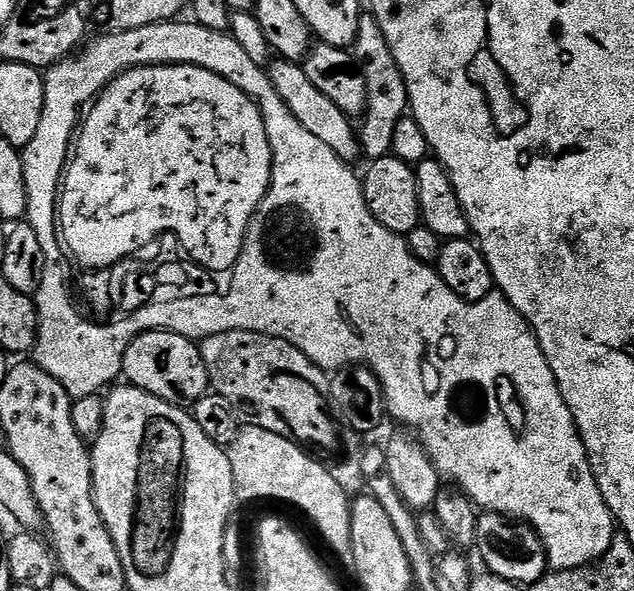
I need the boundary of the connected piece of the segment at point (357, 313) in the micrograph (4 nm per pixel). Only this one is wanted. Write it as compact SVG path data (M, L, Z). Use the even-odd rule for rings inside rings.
M168 20L166 22L154 22L153 24L145 24L145 28L129 28L128 30L113 30L110 32L103 32L103 35L100 38L92 37L90 41L86 43L76 53L74 56L70 58L65 58L61 62L56 62L53 66L46 67L45 73L43 74L43 87L45 88L45 100L43 101L43 107L41 108L41 125L37 127L37 133L33 135L33 140L29 140L29 144L25 147L22 147L21 153L23 155L23 167L25 168L25 192L27 193L27 217L26 221L31 223L31 227L33 228L33 232L37 232L37 236L41 243L41 248L45 252L45 260L47 263L45 264L45 276L41 280L41 288L36 292L33 296L35 300L35 307L37 308L37 316L39 317L39 334L35 337L35 348L33 351L33 358L38 365L43 367L45 372L49 372L49 376L53 376L53 380L57 380L61 384L61 388L65 388L65 392L69 392L69 396L74 400L80 398L81 396L93 396L94 394L99 394L100 392L106 391L108 387L112 385L117 379L122 375L123 372L123 357L125 356L125 352L129 348L129 344L133 339L137 336L141 336L146 330L172 330L177 336L185 336L186 338L190 338L192 340L202 340L204 338L208 338L209 336L213 336L214 334L220 334L221 332L233 332L234 330L244 330L245 332L253 332L254 334L268 334L269 336L273 336L274 338L280 338L281 340L285 340L286 342L292 342L297 349L301 352L305 352L305 356L309 356L309 360L313 360L313 364L317 364L321 369L325 372L338 372L343 369L344 366L354 366L356 364L360 366L367 366L372 370L372 372L377 375L379 378L379 382L383 385L383 394L391 394L391 403L387 406L387 414L390 415L392 419L396 418L398 414L403 414L403 422L406 418L415 418L415 422L435 422L435 414L447 414L447 398L457 398L457 395L460 393L459 386L480 386L483 389L483 394L487 397L487 403L483 406L483 418L480 417L478 420L475 420L475 430L467 430L467 434L463 434L463 438L467 438L467 454L471 454L471 450L479 450L479 462L483 462L483 486L491 486L491 490L499 490L499 486L503 486L503 490L507 490L507 494L511 494L511 502L507 502L507 498L503 498L503 502L499 502L499 494L491 494L491 490L483 490L483 508L489 508L491 506L507 506L507 514L511 515L513 518L519 519L521 522L528 522L531 527L533 527L536 532L539 533L539 538L543 541L543 547L545 548L545 552L547 553L547 560L552 571L557 570L576 570L577 568L581 568L582 566L590 566L599 561L600 556L609 549L611 546L611 542L617 537L617 523L615 520L615 515L611 513L611 509L607 507L605 504L605 500L601 496L601 492L597 488L597 484L595 483L595 473L593 472L593 468L591 467L591 461L589 460L589 456L587 455L587 449L585 448L585 444L581 440L581 436L579 435L579 429L577 428L577 424L573 420L573 412L569 412L569 404L565 404L565 400L561 396L561 388L557 388L557 380L553 376L553 368L549 368L549 360L545 360L545 352L541 352L541 344L537 340L537 336L532 332L531 326L522 318L518 312L516 312L512 306L509 304L509 300L503 297L502 294L498 292L492 292L488 298L485 300L481 300L480 302L466 302L465 300L461 300L461 296L457 296L455 293L447 287L445 284L445 280L441 280L441 276L439 275L438 269L434 265L422 262L421 260L417 260L417 256L413 256L413 252L407 246L407 239L404 235L394 234L393 232L389 232L389 228L385 228L385 224L381 224L381 220L377 220L373 216L373 212L369 212L369 208L365 204L365 196L363 195L363 183L361 181L360 175L358 173L354 174L352 167L341 160L341 156L337 156L337 152L331 151L328 146L321 140L317 140L317 136L313 136L313 132L308 132L303 125L300 124L297 120L297 116L293 116L293 112L289 112L289 108L285 104L285 100L281 100L281 96L277 96L277 88L273 88L273 84L271 83L270 73L260 63L257 63L253 60L253 56L248 56L244 50L241 48L241 44L237 44L237 40L233 40L230 36L230 33L214 30L213 28L205 28L199 22L194 20L188 20L188 22L183 22L184 20ZM138 66L200 66L201 68L205 68L209 72L213 72L214 74L219 74L225 80L229 80L229 84L233 84L237 88L241 88L241 92L245 92L249 95L256 104L259 105L259 111L261 112L261 116L263 117L263 123L265 124L265 132L269 136L269 144L271 145L271 183L269 184L269 188L267 189L266 201L263 201L263 210L259 210L259 218L252 218L251 223L247 228L247 235L244 238L243 244L243 255L245 256L245 262L236 262L237 264L237 285L235 285L236 290L232 291L232 293L227 298L199 298L196 302L171 302L167 306L151 306L151 310L143 310L143 314L135 314L135 317L130 317L128 320L123 322L123 326L111 326L111 330L98 330L96 325L87 326L87 322L79 322L79 318L75 318L75 310L71 310L71 306L67 306L67 297L65 297L65 292L63 291L63 274L59 271L59 250L55 246L55 230L51 230L51 206L55 206L55 178L60 178L61 175L67 169L67 163L69 161L69 151L73 146L73 139L77 134L77 127L81 122L81 111L84 108L90 107L92 103L94 103L95 99L98 98L99 93L103 91L107 87L107 85L112 82L116 76L119 74L123 74L126 70L135 70Z

